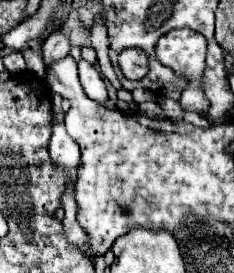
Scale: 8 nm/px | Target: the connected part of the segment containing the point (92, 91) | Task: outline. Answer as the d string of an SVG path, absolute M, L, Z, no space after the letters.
M83 58L77 64L79 64L79 80L81 80L81 86L83 86L85 94L91 100L105 102L107 100L107 88L103 84L103 78L101 78L97 66L87 62L87 60L83 60Z

